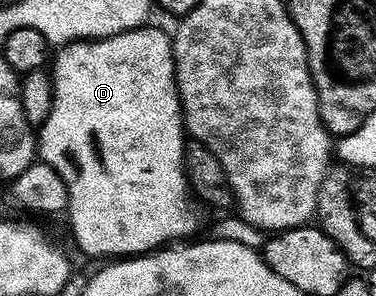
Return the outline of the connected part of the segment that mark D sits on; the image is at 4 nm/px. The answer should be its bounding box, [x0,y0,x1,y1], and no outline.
[36,29,198,259]

